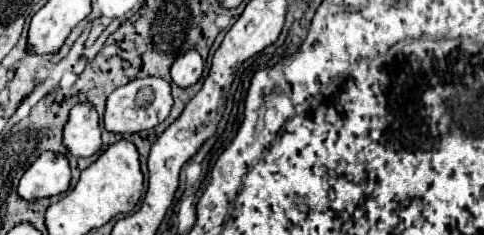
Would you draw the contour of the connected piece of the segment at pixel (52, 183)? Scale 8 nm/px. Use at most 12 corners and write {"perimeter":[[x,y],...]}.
{"perimeter":[[40,152],[18,182],[24,200],[64,194],[70,164]]}

